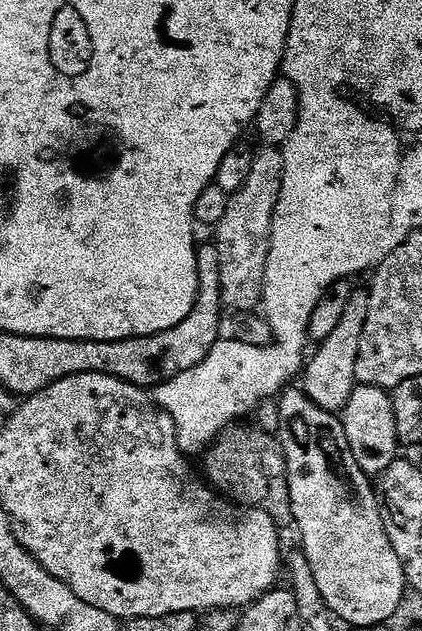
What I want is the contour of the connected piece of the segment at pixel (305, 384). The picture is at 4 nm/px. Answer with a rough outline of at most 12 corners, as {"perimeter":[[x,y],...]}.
{"perimeter":[[354,291],[336,331],[314,350],[300,388],[337,414],[356,387],[368,296]]}

